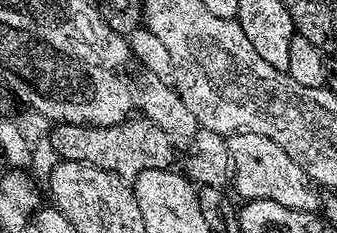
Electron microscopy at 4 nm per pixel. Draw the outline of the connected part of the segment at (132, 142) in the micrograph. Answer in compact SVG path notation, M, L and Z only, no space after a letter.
M129 118L109 128L89 124L56 124L53 129L52 148L59 159L98 166L115 176L123 176L129 182L142 174L142 170L172 168L174 164L172 140L162 130L158 130L154 122L143 118Z

